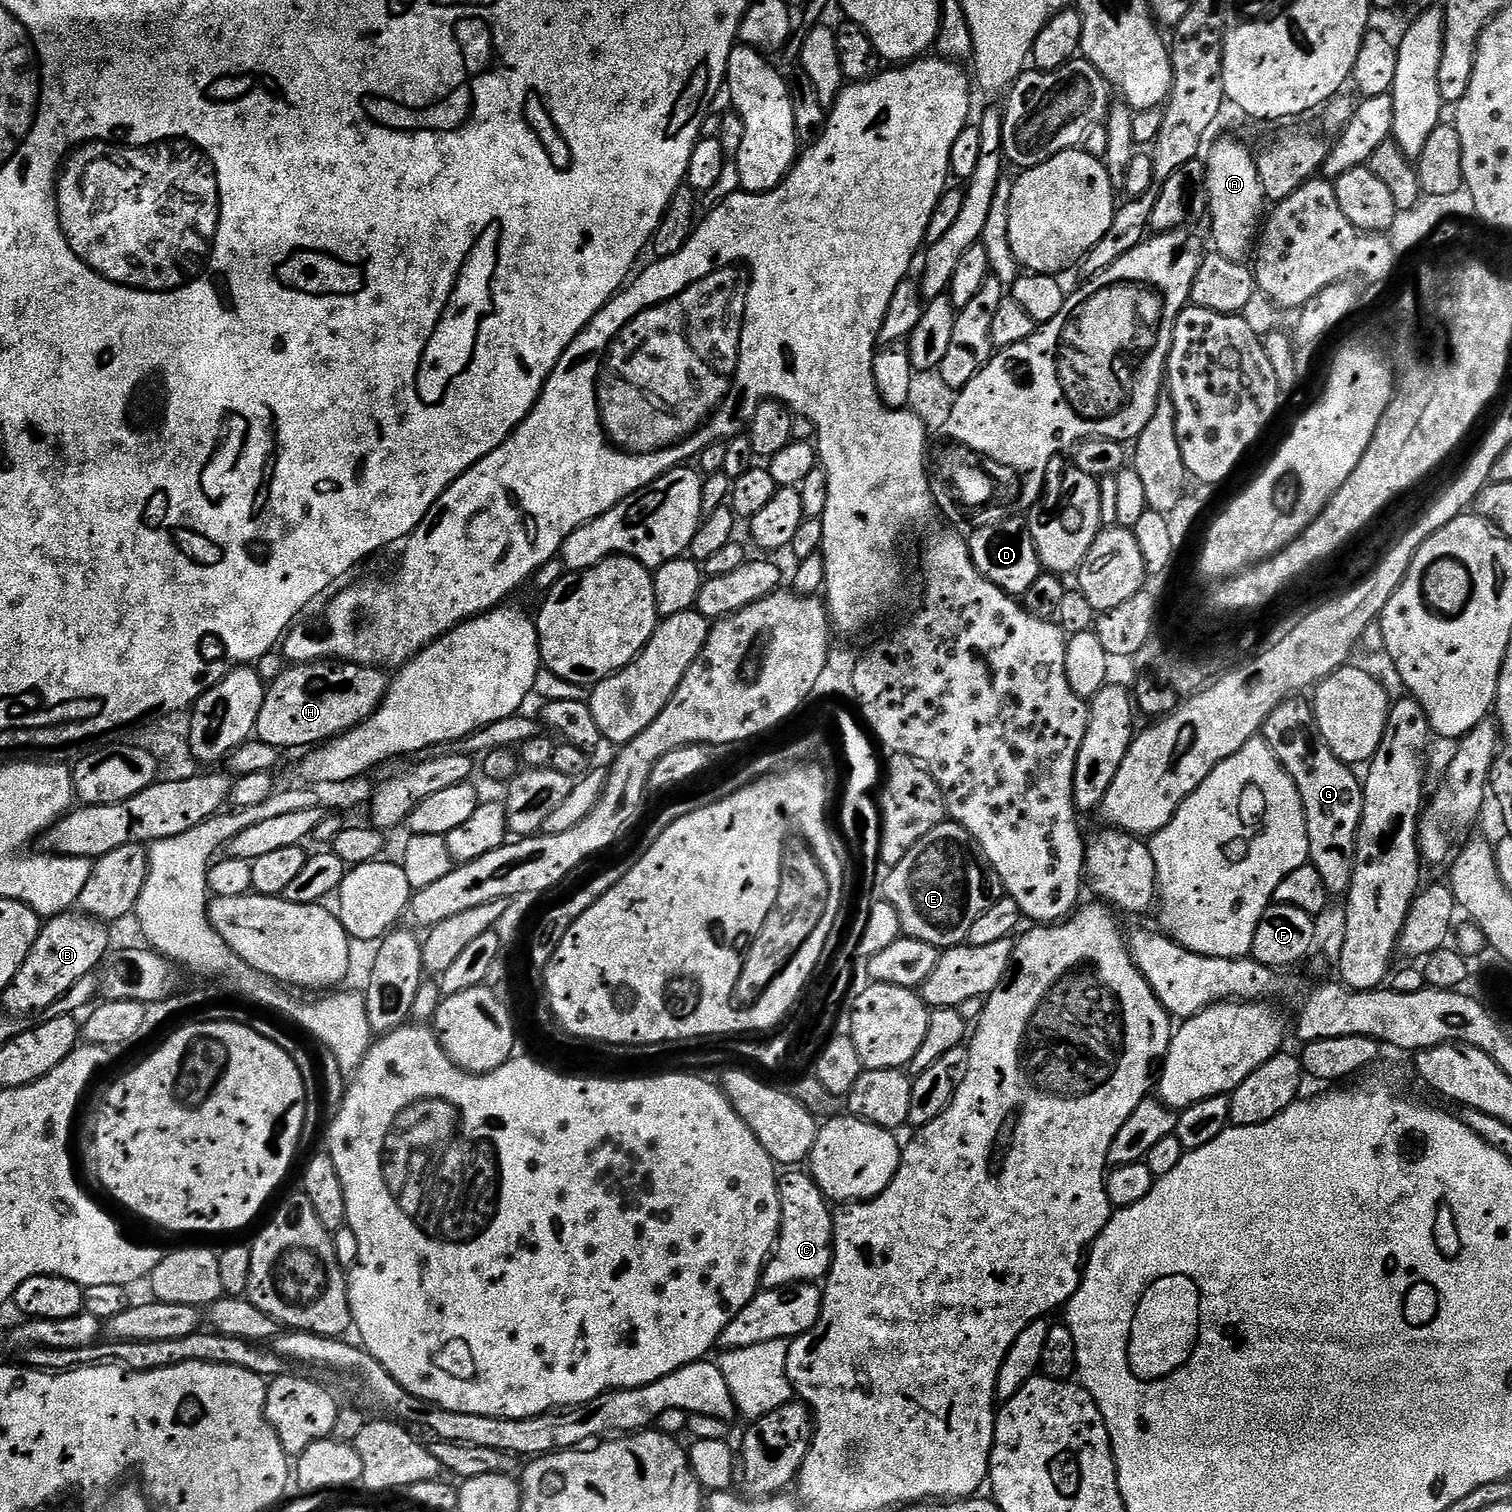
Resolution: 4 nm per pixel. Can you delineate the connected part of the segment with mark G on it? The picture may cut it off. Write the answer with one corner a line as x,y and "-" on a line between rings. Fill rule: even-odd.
1289,698
1284,700
1274,710
1274,714
1270,714
1270,718
1266,718
1262,729
1262,739
1268,744
1268,748
1278,758
1280,765
1290,774
1290,778
1294,778
1294,786
1298,786
1298,794
1302,798
1302,806
1304,807
1304,817
1306,818
1306,834
1308,835
1308,859
1314,866
1314,870
1318,870
1318,875
1322,877
1322,886
1326,886
1329,897
1340,898
1347,897
1348,888
1352,884
1352,875
1354,874
1354,866
1356,865
1356,839
1358,838
1358,826
1362,822
1362,802
1364,801
1364,790
1362,787
1361,777
1355,776
1353,769
1347,764
1343,764
1330,750
1330,746
1326,746
1326,742
1320,736
1320,731
1316,725
1316,715
1312,712
1311,703
1304,698

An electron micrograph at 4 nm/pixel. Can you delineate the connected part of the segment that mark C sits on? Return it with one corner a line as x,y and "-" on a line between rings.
788,1170
779,1177
780,1182
780,1236
776,1240
776,1247
772,1255
764,1263
764,1272
760,1276
760,1283
765,1289
788,1288
791,1284
807,1284
820,1282
828,1275
832,1268
832,1218
833,1209
830,1201
811,1175
804,1170

